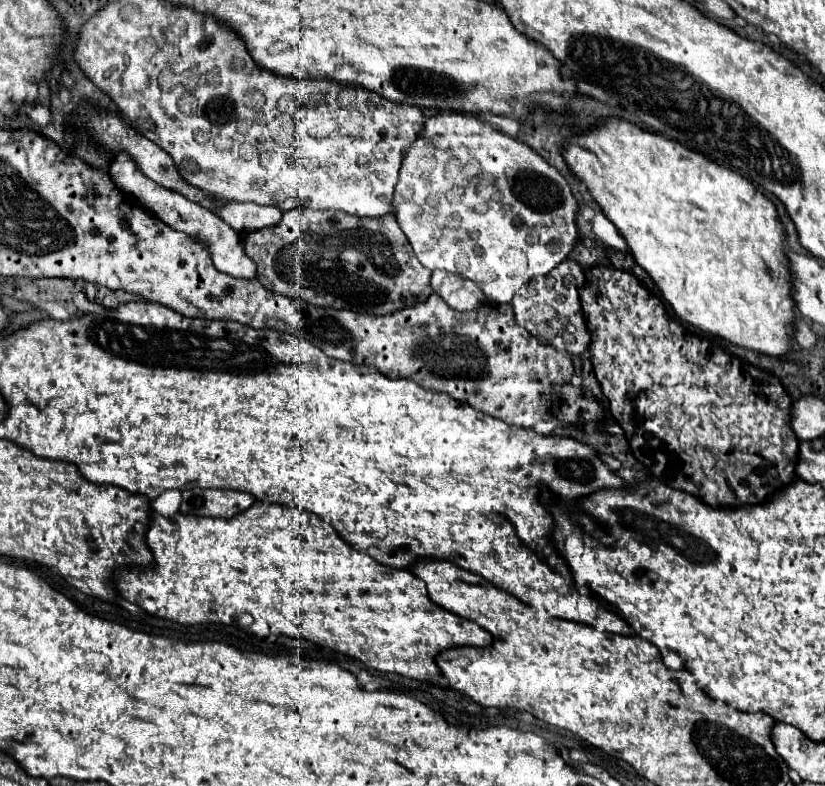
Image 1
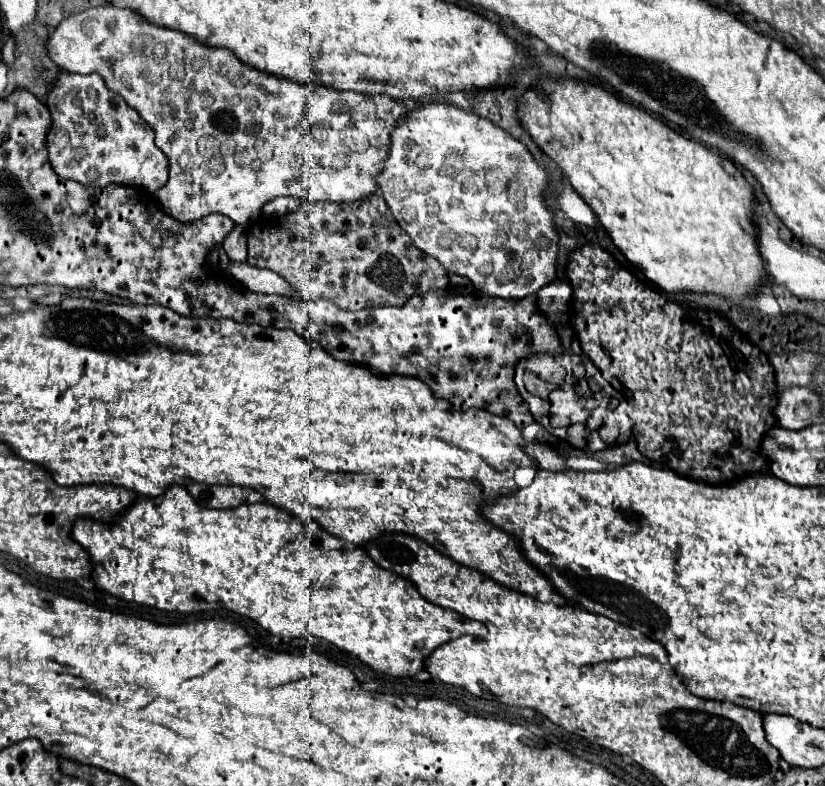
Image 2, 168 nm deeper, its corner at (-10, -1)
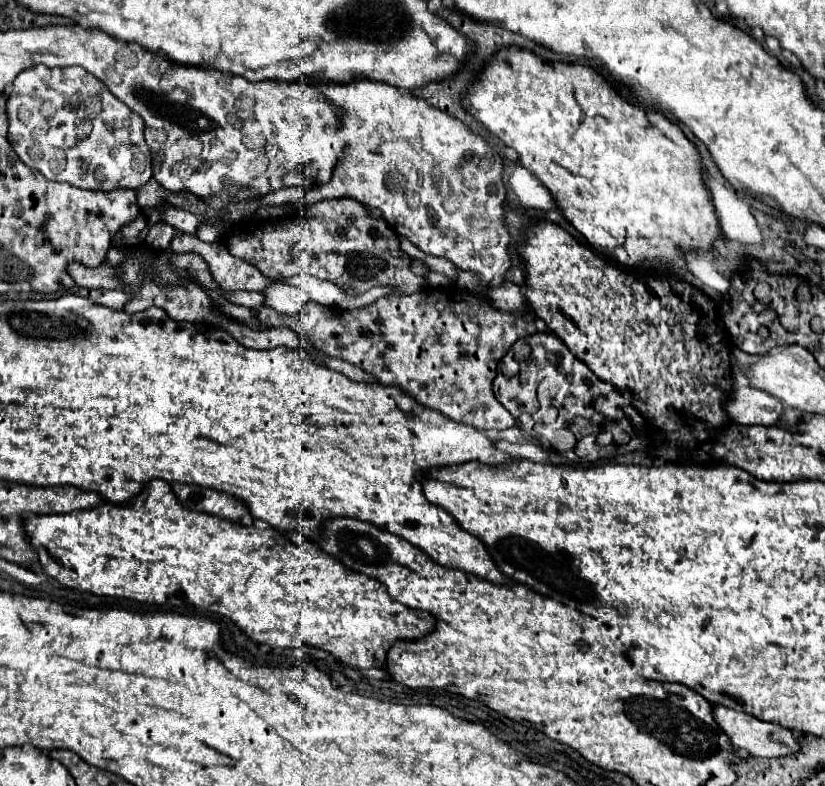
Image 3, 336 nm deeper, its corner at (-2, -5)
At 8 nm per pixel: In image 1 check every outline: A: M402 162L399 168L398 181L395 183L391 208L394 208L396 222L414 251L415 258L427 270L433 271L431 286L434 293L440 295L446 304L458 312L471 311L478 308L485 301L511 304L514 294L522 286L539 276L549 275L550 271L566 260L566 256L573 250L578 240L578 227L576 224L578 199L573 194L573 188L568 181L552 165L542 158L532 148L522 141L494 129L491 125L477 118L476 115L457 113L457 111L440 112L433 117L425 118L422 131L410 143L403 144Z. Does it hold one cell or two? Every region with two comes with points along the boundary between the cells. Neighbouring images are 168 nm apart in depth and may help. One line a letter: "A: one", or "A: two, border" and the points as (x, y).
A: two, border (433, 272), (437, 269), (443, 269), (468, 278), (486, 300)

